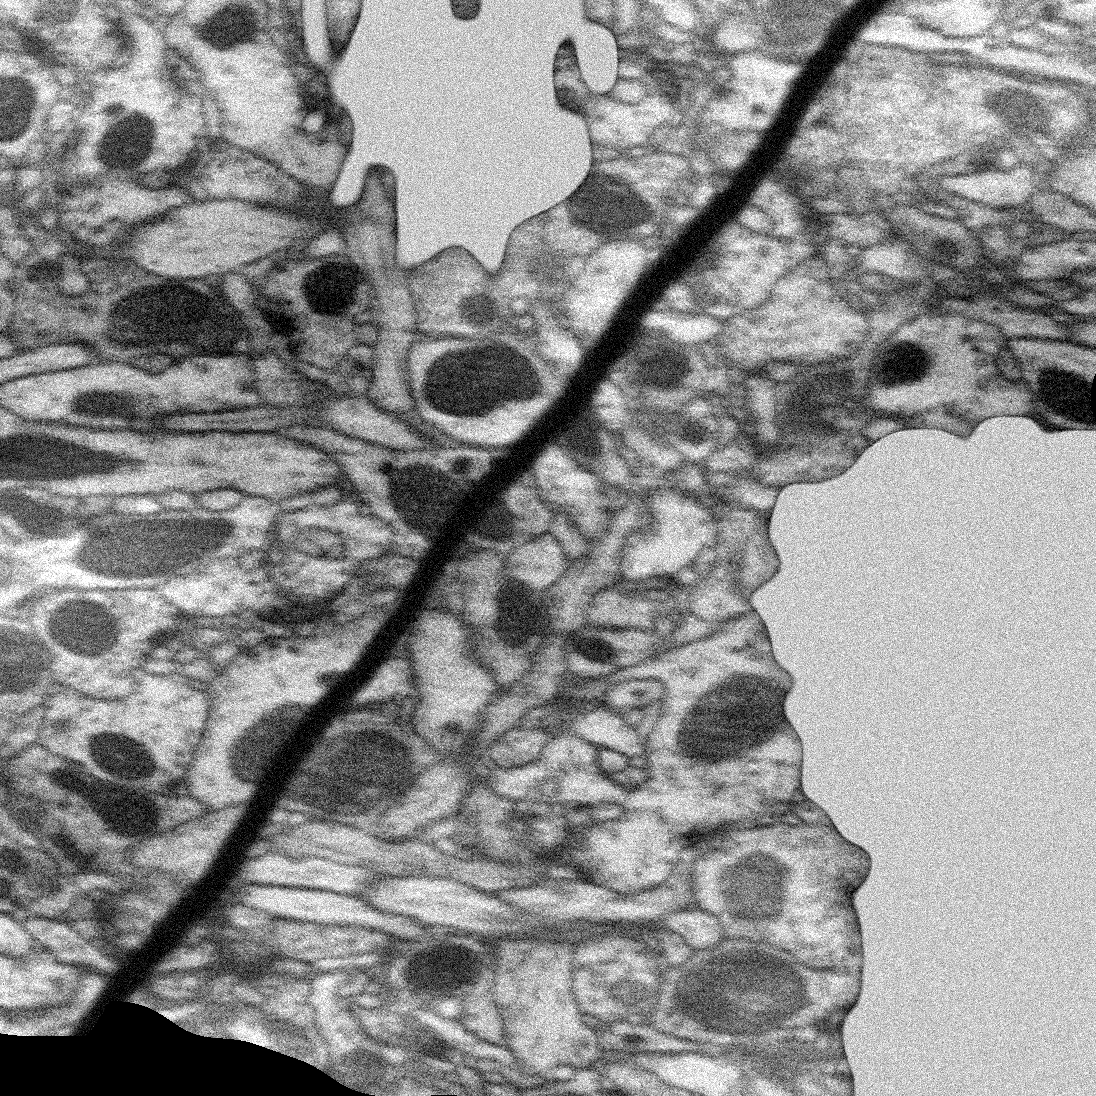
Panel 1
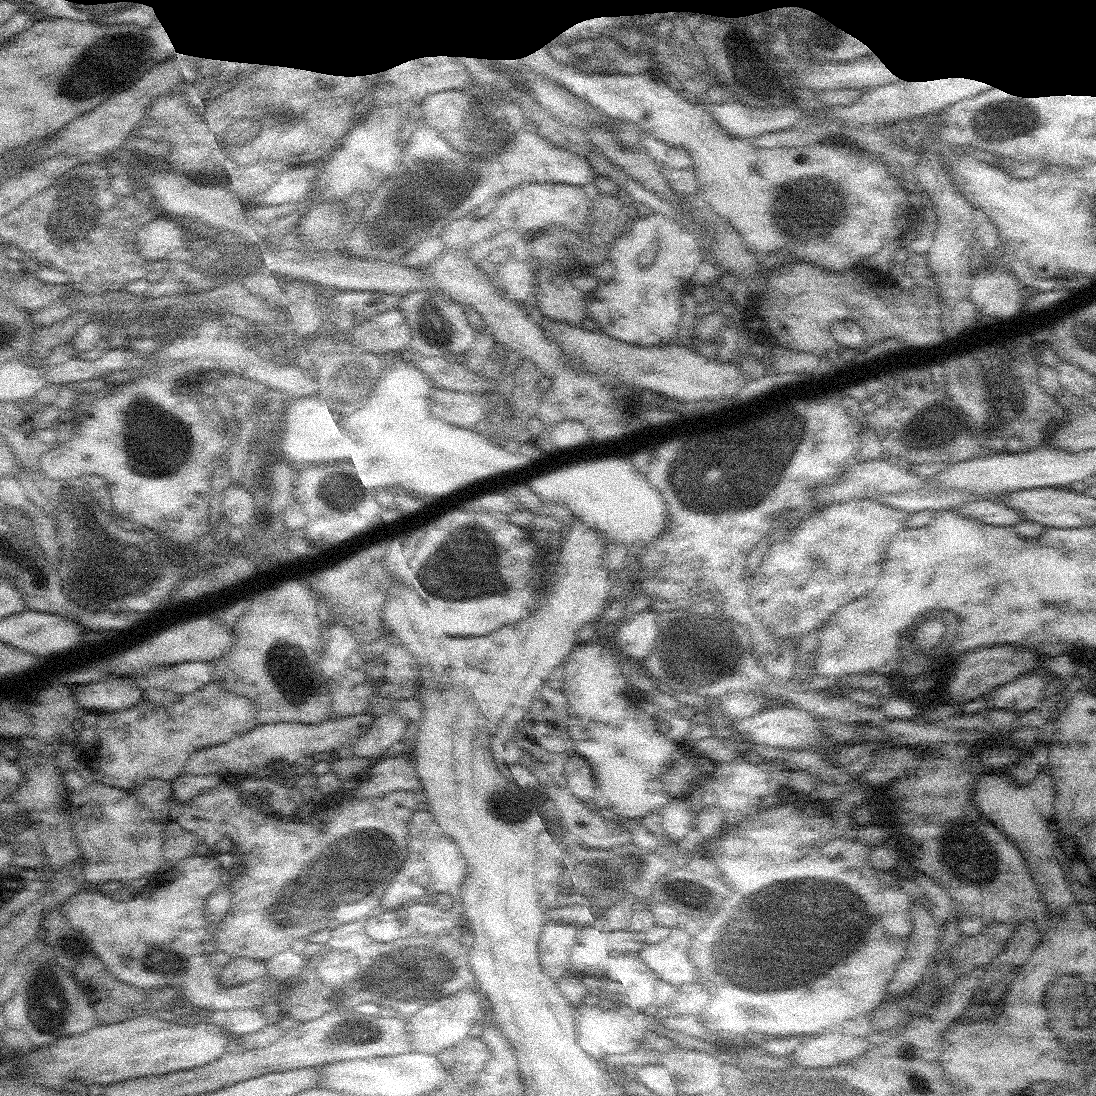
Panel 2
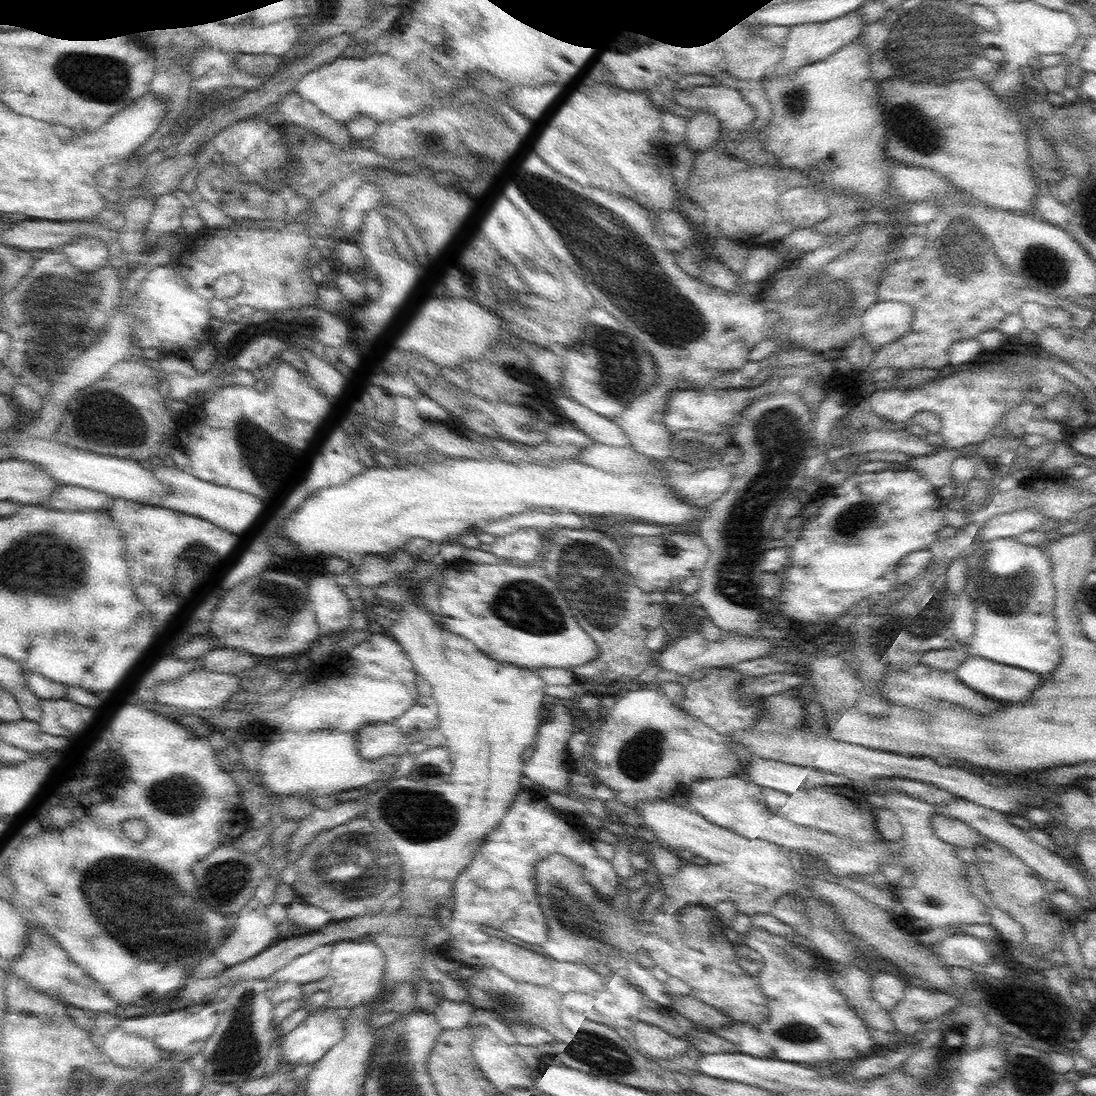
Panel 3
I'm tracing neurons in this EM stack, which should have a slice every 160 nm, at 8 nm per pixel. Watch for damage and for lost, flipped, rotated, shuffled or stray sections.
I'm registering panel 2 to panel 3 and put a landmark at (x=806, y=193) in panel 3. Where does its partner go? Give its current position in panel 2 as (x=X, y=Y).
(x=243, y=126)

